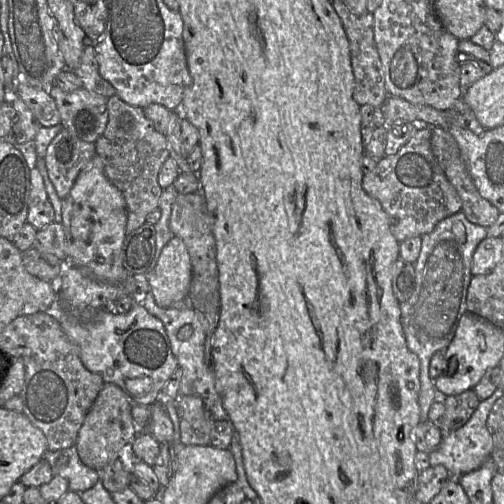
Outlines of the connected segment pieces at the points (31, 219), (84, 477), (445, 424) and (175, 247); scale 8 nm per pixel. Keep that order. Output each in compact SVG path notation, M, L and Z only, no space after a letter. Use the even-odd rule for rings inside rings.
M38 169L30 170L30 195L27 220L37 231L54 221L53 206L48 198L44 180Z
M75 445L63 450L47 450L43 455L43 459L50 464L54 476L60 476L68 480L69 491L86 491L92 488L100 479L99 472L81 462ZM60 455L68 457L68 462L65 465L58 465Z
M473 389L441 398L445 404L444 414L438 422L442 433L462 427L471 418L481 401Z
M174 236L164 246L155 268L149 270L146 277L159 307L188 306L192 265L188 250L180 238Z

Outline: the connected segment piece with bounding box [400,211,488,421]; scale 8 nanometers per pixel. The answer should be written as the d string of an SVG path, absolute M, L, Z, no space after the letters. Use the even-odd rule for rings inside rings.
M460 211L441 220L436 227L428 234L421 236L422 246L419 257L414 263L415 267L415 288L411 297L400 304L401 321L404 335L409 350L415 353L420 360L420 392L419 405L421 421L428 420L428 413L433 402L438 398L434 380L430 377L429 368L432 356L438 352L444 352L455 336L455 332L461 316L467 312L467 290L472 278L471 266L472 257L479 243L487 237L488 228L471 223ZM457 222L462 222L466 229L466 239L460 241L453 232Z

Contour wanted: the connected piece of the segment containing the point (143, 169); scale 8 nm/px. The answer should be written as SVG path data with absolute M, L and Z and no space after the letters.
M116 94L107 99L107 124L95 142L95 152L104 164L104 173L124 196L127 210L126 234L138 229L146 216L158 208L162 187L158 183L161 166L169 157L165 135L158 132L144 114L144 108L124 102Z

